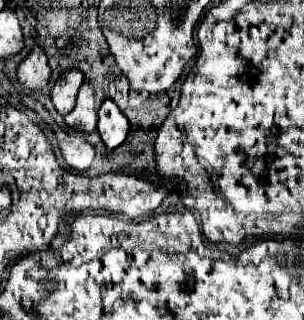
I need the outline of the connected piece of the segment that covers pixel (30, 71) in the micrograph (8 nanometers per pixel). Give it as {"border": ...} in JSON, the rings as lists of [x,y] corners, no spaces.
{"border":[[[34,45],[28,57],[18,67],[18,79],[22,85],[22,91],[28,89],[42,89],[52,77],[52,69],[48,65],[48,57],[40,45]]]}

